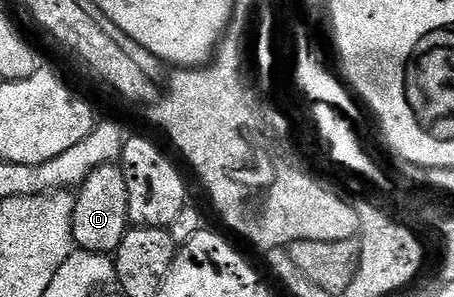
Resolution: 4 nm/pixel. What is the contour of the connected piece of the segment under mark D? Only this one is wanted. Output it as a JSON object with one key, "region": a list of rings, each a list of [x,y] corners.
{"region":[[[117,163],[100,165],[76,188],[72,214],[74,243],[83,252],[113,254],[118,251],[120,242],[130,227],[128,186],[124,182],[122,169]]]}

